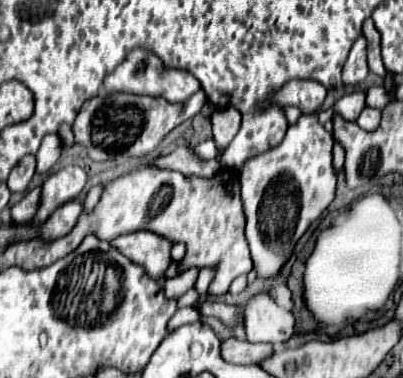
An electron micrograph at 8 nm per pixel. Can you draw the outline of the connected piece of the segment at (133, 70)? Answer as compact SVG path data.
M133 50L127 60L115 68L105 80L103 80L105 92L127 92L127 94L137 94L137 96L161 96L171 102L183 102L191 94L195 94L201 84L197 78L193 78L189 72L175 70L175 68L165 68L163 62L145 50Z

